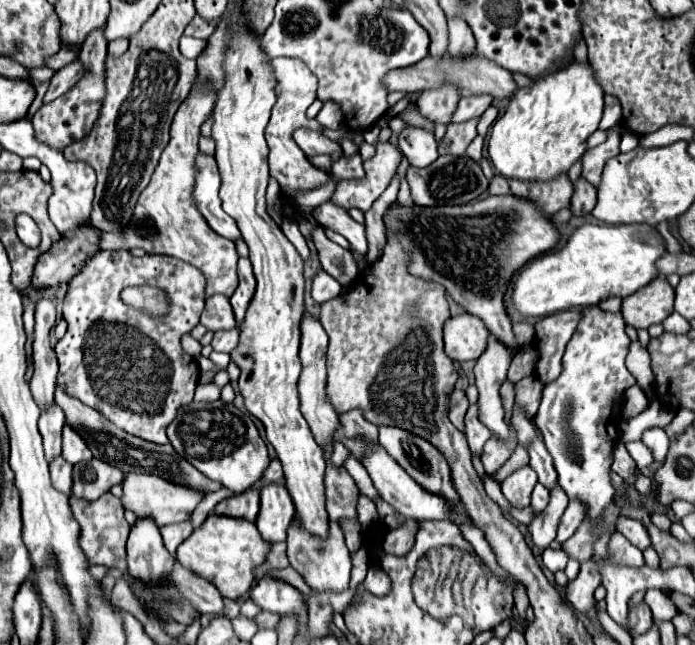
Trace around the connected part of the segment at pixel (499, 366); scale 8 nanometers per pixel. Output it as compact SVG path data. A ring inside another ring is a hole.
M489 335L485 351L475 361L475 385L479 389L479 419L493 431L493 435L507 439L509 427L503 421L503 405L499 385L507 379L507 369L513 351L495 335Z

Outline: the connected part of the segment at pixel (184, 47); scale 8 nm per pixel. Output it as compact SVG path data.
M181 37L181 53L185 55L185 57L189 57L189 59L197 59L199 57L199 53L205 49L205 41L203 39L193 39L193 37Z

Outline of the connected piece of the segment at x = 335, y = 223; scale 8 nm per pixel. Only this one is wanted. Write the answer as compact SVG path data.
M323 203L313 211L313 217L319 225L325 225L331 231L341 233L343 237L347 237L347 241L351 241L351 251L355 261L359 263L359 269L363 269L365 261L361 261L361 253L367 251L367 235L365 235L365 225L355 223L349 213L345 213L345 209L335 207L333 203Z

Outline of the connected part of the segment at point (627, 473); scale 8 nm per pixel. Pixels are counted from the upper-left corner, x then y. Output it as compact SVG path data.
M617 443L615 449L613 449L613 465L611 465L611 469L617 475L621 475L625 481L633 479L635 473L637 473L637 465L635 465L633 457L627 453L627 449L625 449L623 443Z

